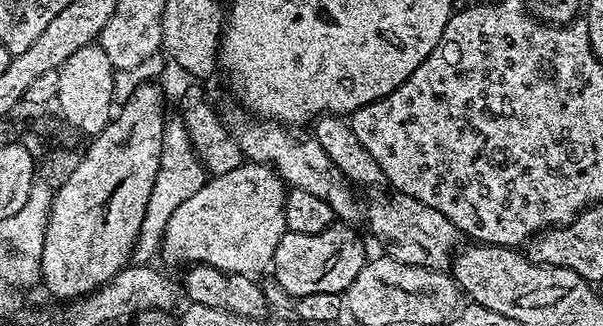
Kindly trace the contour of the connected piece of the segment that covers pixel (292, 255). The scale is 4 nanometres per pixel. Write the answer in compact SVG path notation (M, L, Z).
M334 225L323 229L323 233L295 233L286 230L285 235L279 241L279 249L275 249L275 257L271 268L274 280L285 290L290 297L306 295L307 293L335 293L341 295L359 277L359 269L367 261L365 255L365 243L353 232L354 228L349 225Z

